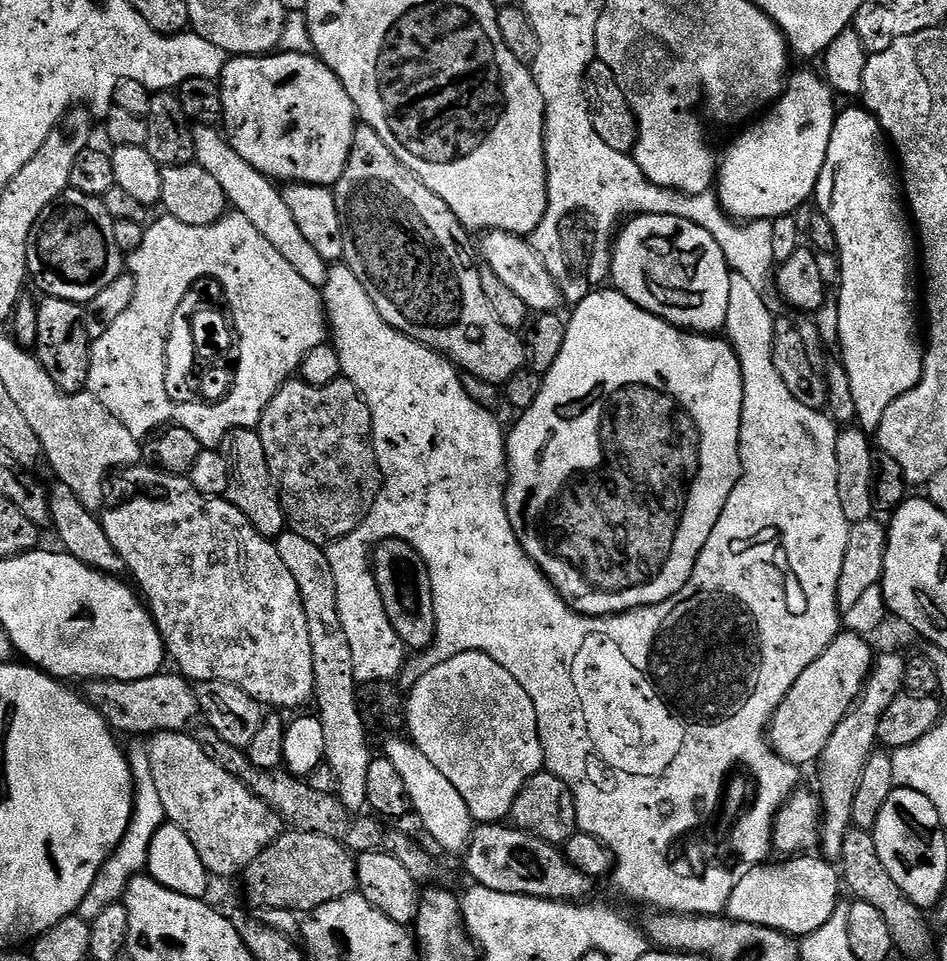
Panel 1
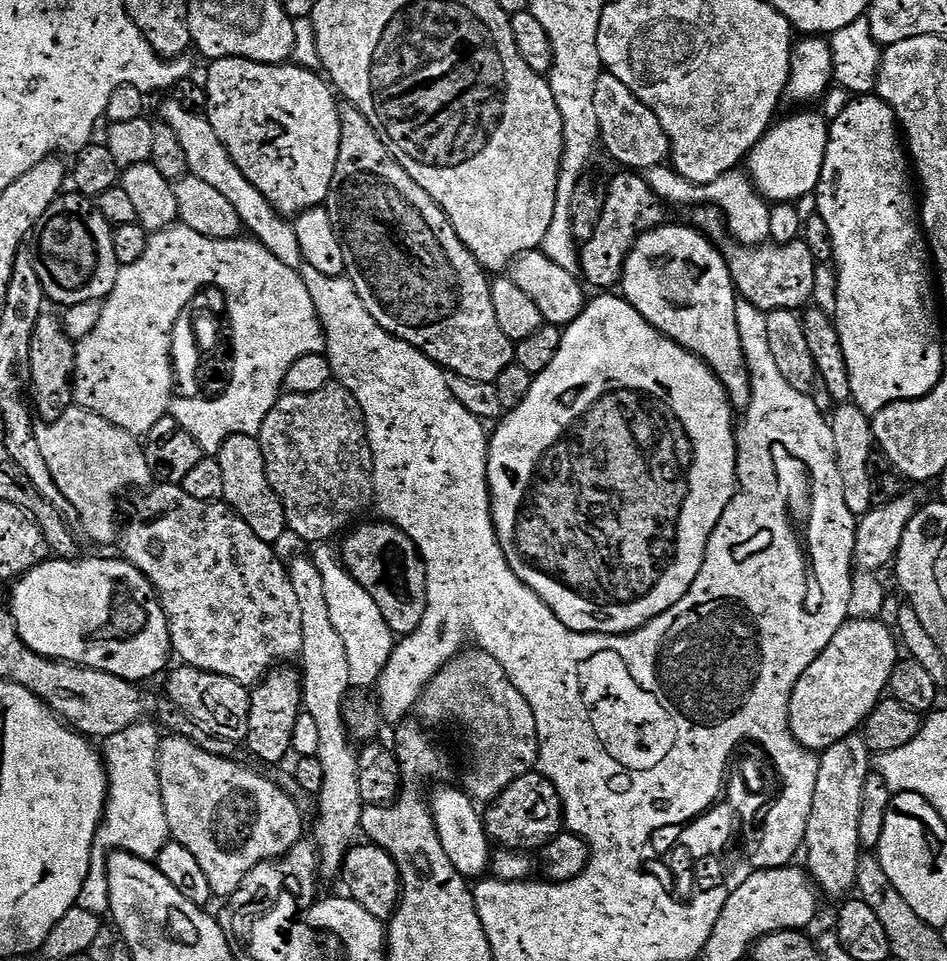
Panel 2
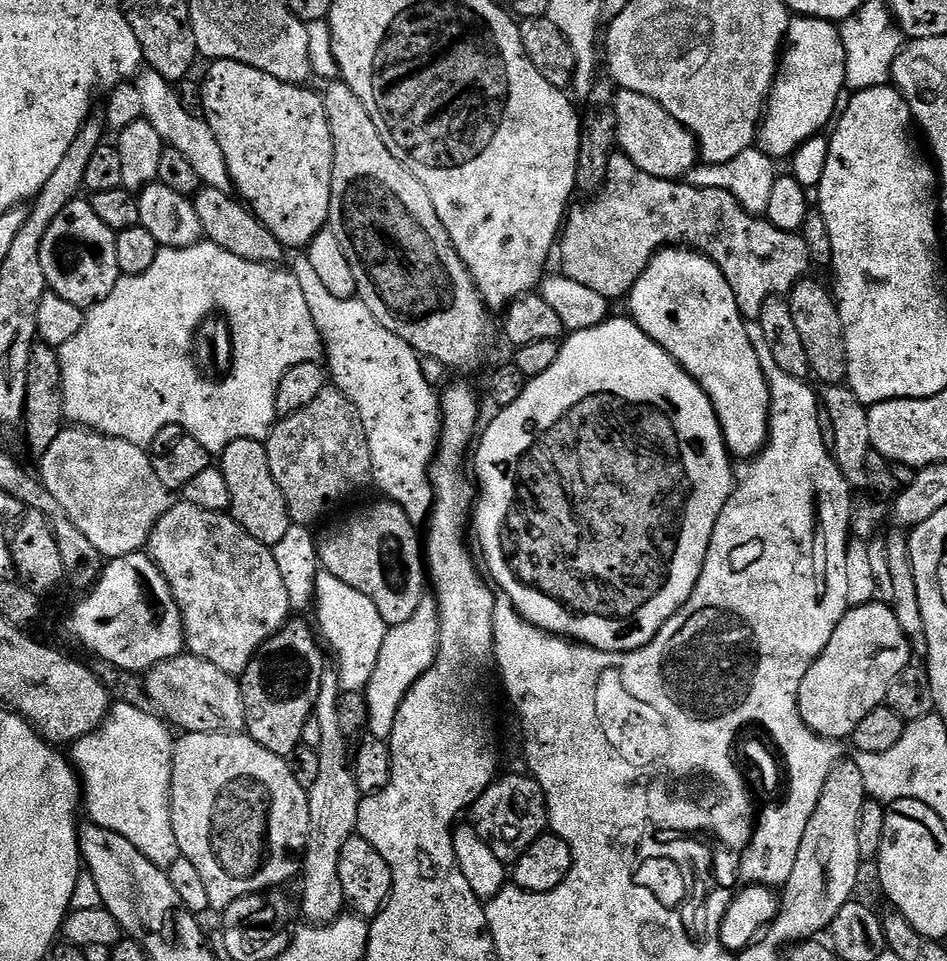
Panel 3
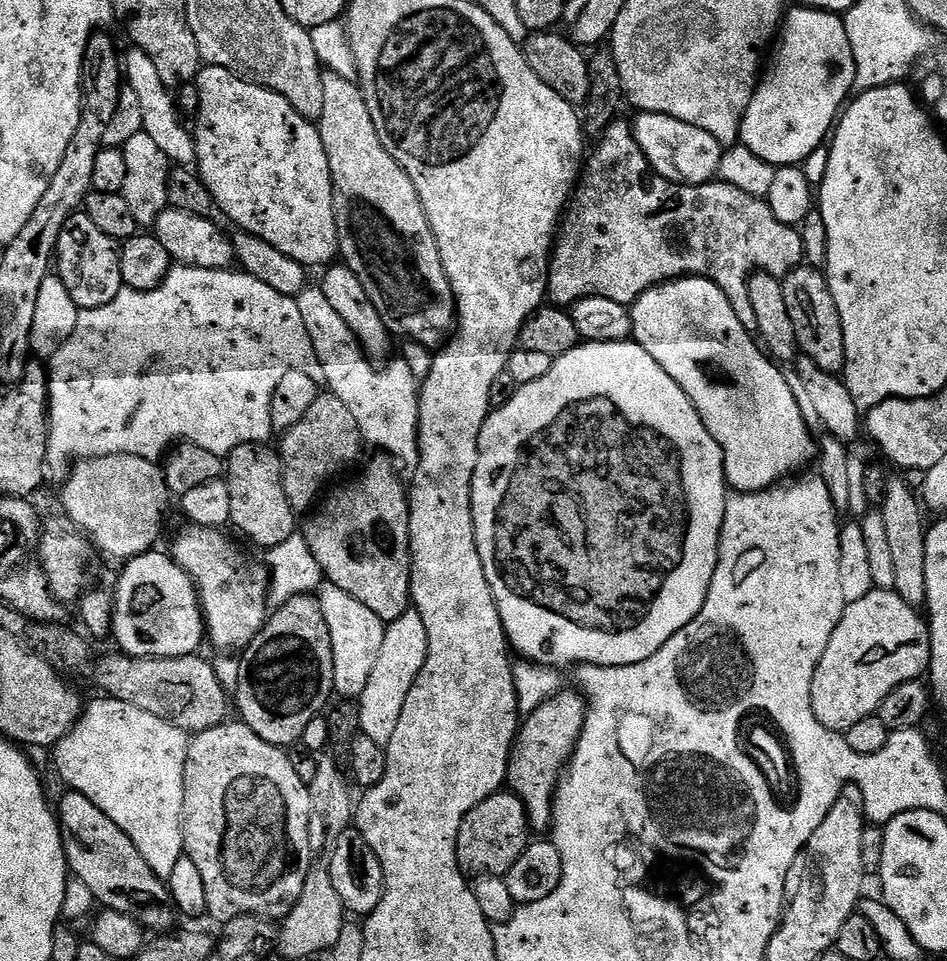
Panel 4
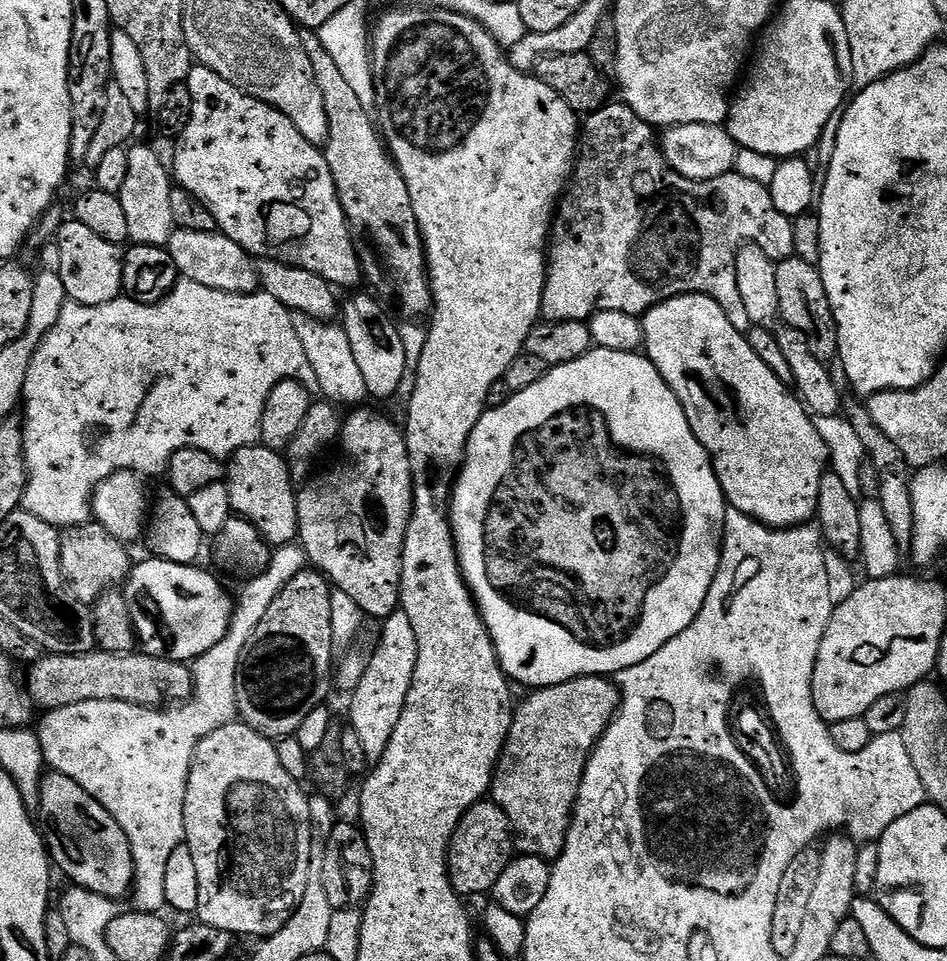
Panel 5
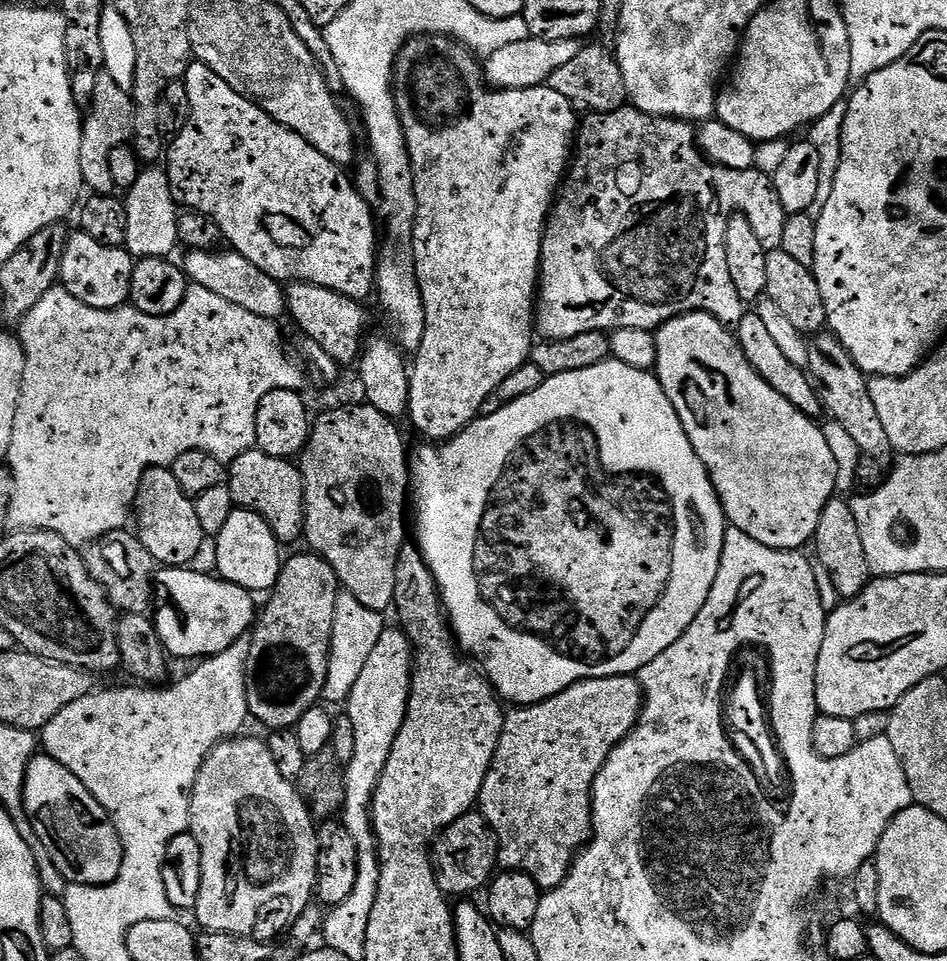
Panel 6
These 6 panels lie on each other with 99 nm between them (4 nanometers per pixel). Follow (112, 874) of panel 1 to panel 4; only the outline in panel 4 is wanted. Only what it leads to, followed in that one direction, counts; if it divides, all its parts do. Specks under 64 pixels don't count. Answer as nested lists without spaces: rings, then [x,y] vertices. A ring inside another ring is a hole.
[[[111,698],[99,699],[94,701],[89,708],[87,705],[81,711],[80,719],[76,721],[75,726],[51,749],[50,755],[52,755],[53,762],[56,763],[56,772],[68,783],[67,787],[71,791],[90,798],[90,802],[94,802],[94,806],[98,806],[98,810],[102,810],[102,814],[106,814],[106,818],[110,818],[110,822],[114,822],[114,826],[118,826],[125,832],[130,838],[130,842],[134,842],[134,846],[140,851],[142,858],[150,866],[152,872],[155,872],[161,878],[167,878],[174,870],[174,866],[179,862],[181,856],[184,855],[184,830],[182,827],[184,767],[186,766],[186,754],[190,743],[189,733],[183,732],[181,728],[175,728],[170,722],[166,722],[162,718],[154,718],[154,714],[146,714],[146,710],[138,710],[138,706],[130,706],[130,702],[118,702]]]

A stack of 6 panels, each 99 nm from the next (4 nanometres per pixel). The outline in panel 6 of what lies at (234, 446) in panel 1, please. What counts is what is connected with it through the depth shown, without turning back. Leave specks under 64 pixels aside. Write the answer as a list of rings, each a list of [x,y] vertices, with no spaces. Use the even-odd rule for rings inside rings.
[[[259,450],[247,452],[227,465],[226,483],[233,505],[262,515],[280,542],[303,537],[304,479],[291,459],[274,458]]]

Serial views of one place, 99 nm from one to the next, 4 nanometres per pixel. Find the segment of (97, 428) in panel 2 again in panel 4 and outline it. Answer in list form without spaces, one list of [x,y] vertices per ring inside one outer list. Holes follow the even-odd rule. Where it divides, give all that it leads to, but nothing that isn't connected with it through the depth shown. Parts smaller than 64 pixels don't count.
[[[110,454],[89,460],[78,460],[71,465],[72,473],[64,484],[63,515],[80,527],[81,532],[96,544],[108,556],[119,562],[127,562],[134,556],[153,551],[157,547],[156,539],[164,528],[164,515],[168,512],[170,493],[159,463],[138,458],[134,454]]]

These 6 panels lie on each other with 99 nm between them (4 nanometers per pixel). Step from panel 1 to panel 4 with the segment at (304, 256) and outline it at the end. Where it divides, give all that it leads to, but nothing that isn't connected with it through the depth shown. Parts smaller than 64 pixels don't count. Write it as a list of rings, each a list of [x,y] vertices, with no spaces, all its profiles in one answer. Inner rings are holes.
[[[135,46],[129,47],[128,53],[122,56],[122,76],[126,81],[126,88],[132,91],[131,99],[140,107],[142,114],[142,130],[154,138],[154,143],[166,154],[166,158],[176,166],[190,166],[196,160],[196,141],[193,133],[188,132],[180,125],[182,119],[178,111],[178,104],[170,97],[169,89],[164,87],[164,83],[158,78],[158,70],[154,70],[154,62],[146,53]]]

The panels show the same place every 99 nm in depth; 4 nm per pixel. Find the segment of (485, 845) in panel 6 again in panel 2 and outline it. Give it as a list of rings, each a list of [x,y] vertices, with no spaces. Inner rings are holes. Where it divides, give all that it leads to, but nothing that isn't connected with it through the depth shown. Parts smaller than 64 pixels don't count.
[[[536,770],[510,782],[510,786],[506,786],[506,790],[487,805],[483,817],[489,841],[513,852],[532,854],[535,848],[536,851],[543,850],[562,831],[562,805],[558,790]]]

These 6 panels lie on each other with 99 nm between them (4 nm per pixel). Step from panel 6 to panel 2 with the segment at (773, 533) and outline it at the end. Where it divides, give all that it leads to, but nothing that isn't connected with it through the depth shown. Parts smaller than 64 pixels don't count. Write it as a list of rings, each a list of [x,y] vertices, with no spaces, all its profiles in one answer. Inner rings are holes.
[[[665,222],[659,228],[637,235],[636,245],[624,263],[622,296],[630,306],[634,306],[634,310],[638,310],[638,314],[642,314],[642,318],[646,318],[646,322],[650,322],[650,326],[654,326],[678,346],[705,360],[728,392],[728,401],[732,403],[733,409],[743,410],[750,403],[752,373],[748,370],[747,358],[742,354],[742,338],[738,338],[738,293],[723,251],[703,232],[692,226],[687,227]]]

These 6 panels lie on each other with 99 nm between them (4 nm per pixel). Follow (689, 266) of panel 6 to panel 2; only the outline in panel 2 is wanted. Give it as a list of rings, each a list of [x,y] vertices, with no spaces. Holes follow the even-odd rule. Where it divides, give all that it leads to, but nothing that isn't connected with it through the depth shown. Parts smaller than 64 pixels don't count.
[[[632,170],[621,171],[621,176],[613,178],[606,184],[604,209],[602,218],[598,218],[598,230],[590,234],[588,240],[583,241],[580,252],[580,268],[584,271],[583,279],[589,285],[600,288],[596,290],[612,290],[621,283],[624,274],[624,263],[630,250],[636,245],[638,234],[649,232],[652,228],[659,228],[665,223],[666,205],[654,194],[643,175]],[[701,204],[693,207],[690,214],[693,220],[691,223],[699,231],[713,244],[722,245],[724,260],[728,264],[739,299],[750,302],[750,306],[758,306],[758,310],[767,313],[774,310],[800,310],[811,301],[817,263],[814,254],[810,254],[810,246],[806,246],[803,238],[796,239],[788,245],[767,242],[756,247],[748,247],[729,238],[725,216],[716,206]],[[726,238],[728,241],[723,244]]]

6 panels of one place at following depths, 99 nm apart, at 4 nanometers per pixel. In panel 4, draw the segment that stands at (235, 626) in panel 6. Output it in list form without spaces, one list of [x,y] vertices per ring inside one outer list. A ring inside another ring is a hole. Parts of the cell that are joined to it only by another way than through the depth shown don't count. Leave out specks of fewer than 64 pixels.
[[[160,550],[144,552],[134,556],[119,569],[119,580],[116,583],[115,604],[112,610],[111,639],[121,653],[126,656],[190,656],[206,640],[204,613],[200,611],[200,601],[192,580],[178,567],[171,555],[160,553]]]

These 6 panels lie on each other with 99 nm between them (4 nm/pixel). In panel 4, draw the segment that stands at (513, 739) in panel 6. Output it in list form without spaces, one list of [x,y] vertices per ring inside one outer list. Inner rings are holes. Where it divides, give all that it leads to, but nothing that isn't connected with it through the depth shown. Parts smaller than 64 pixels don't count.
[[[561,690],[523,717],[516,734],[516,741],[512,743],[512,753],[508,755],[506,784],[510,791],[518,796],[524,804],[529,825],[533,829],[547,829],[552,823],[552,798],[556,795],[556,786],[560,781],[562,769],[571,760],[573,752],[576,751],[576,744],[580,741],[580,732],[584,728],[585,715],[585,697],[576,690],[573,692]]]

